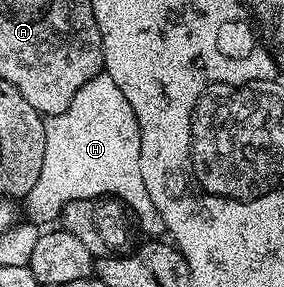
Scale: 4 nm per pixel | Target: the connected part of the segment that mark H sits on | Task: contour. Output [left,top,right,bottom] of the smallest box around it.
[23,73,166,236]

